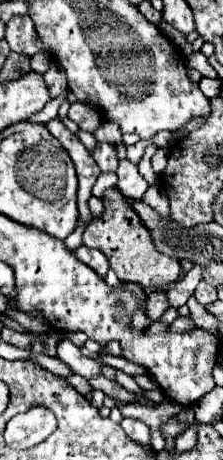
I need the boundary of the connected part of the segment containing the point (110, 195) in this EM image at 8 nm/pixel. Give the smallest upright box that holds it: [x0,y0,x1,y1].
[84,188,182,290]

